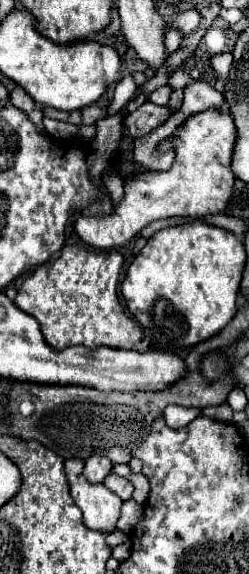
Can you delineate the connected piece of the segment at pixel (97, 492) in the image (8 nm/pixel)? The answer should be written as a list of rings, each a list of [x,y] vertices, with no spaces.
[[[68,459],[66,461],[66,475],[70,481],[70,493],[76,505],[84,515],[84,523],[100,533],[114,533],[116,523],[120,519],[122,499],[116,493],[110,493],[102,483],[90,485],[82,477],[84,461]]]

